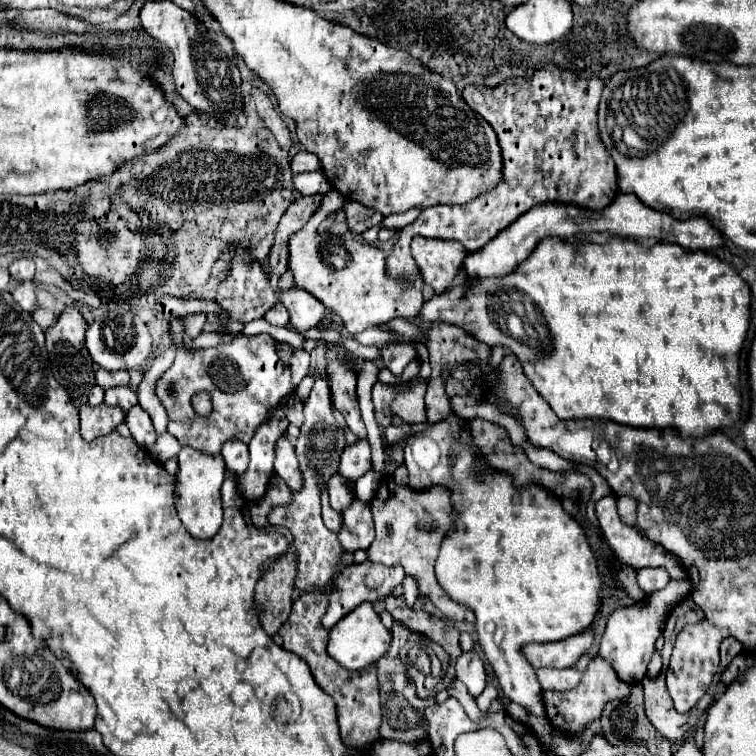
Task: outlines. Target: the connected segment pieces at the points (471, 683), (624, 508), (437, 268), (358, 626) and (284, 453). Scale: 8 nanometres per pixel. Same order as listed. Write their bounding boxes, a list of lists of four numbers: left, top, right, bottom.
[[455,651,485,697],[617,499,637,525],[411,237,467,293],[327,603,391,671],[275,437,303,491]]

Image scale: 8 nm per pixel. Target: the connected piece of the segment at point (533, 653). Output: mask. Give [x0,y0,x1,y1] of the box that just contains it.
[525,627,593,669]

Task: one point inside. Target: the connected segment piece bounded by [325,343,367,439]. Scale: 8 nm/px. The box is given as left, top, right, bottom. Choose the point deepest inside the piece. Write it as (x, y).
(343, 380)

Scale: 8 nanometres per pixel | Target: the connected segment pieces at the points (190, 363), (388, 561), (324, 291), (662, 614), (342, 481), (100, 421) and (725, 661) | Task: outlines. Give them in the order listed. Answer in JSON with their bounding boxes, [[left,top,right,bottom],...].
[[157,319,295,455],[367,477,465,621],[289,227,423,335],[599,581,691,683],[327,473,353,511],[79,403,125,441],[719,637,743,671]]

